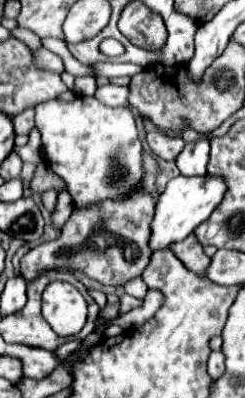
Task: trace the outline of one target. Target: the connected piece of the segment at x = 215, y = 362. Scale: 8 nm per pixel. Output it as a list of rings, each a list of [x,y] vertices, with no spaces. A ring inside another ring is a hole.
[[[213,351],[211,355],[209,355],[209,361],[207,361],[207,371],[209,371],[209,375],[213,377],[213,379],[217,379],[221,373],[223,373],[223,353],[221,351]]]

